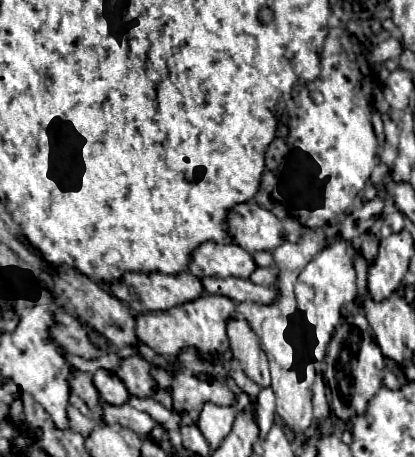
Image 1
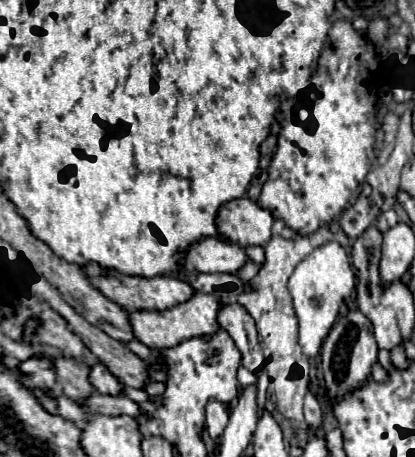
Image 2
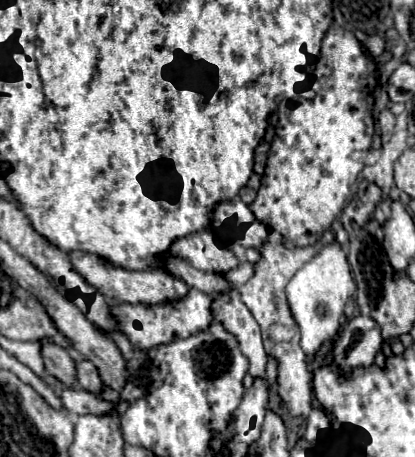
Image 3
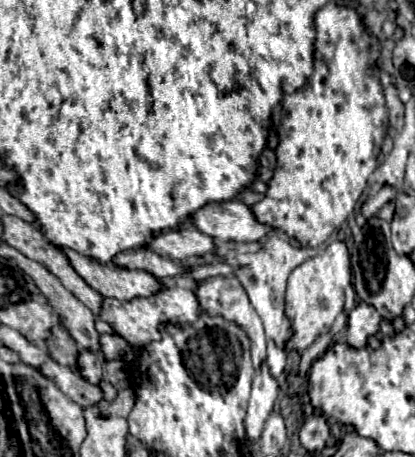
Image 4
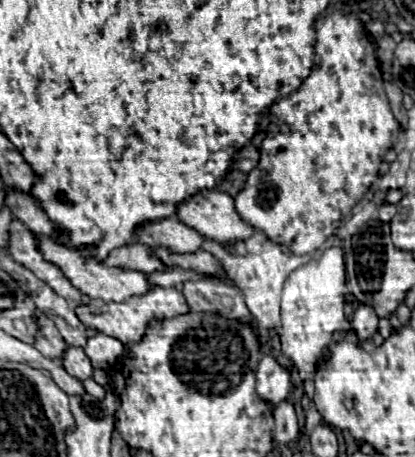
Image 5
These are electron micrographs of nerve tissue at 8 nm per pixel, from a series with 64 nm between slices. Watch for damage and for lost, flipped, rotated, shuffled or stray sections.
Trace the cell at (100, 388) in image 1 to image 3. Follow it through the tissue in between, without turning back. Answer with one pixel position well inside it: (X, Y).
(89, 379)

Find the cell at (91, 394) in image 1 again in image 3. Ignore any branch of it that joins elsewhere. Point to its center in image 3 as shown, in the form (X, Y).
(57, 361)

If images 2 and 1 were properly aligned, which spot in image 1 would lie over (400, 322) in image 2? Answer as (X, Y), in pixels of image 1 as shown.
(401, 323)

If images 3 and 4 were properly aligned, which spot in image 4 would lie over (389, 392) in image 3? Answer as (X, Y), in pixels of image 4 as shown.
(389, 383)

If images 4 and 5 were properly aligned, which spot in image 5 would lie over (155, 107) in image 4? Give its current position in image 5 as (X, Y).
(155, 105)

